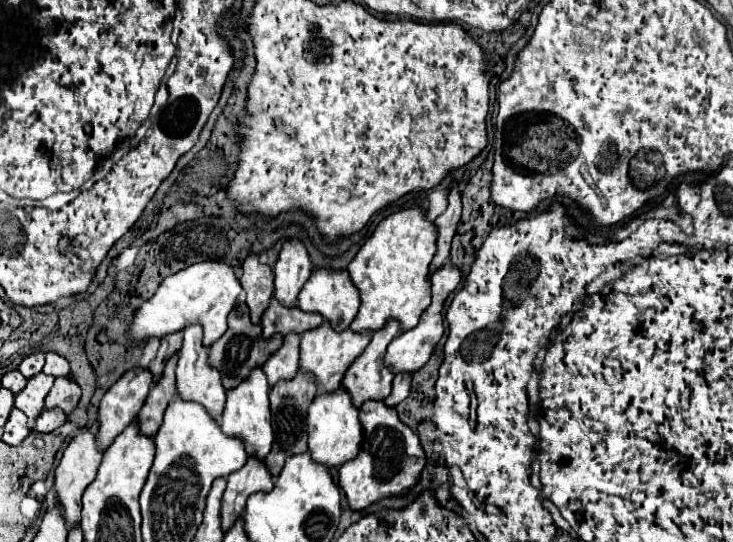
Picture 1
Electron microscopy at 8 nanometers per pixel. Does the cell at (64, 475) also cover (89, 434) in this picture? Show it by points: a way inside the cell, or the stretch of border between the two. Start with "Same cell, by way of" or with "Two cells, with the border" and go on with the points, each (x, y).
Same cell, by way of (74, 456)

